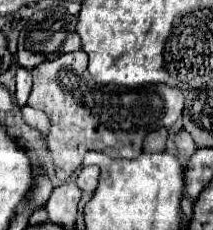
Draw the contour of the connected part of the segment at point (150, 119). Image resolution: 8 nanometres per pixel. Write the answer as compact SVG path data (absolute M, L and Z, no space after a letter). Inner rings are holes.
M75 51L53 61L45 61L37 65L31 75L33 89L27 105L43 111L51 121L45 143L59 181L67 181L81 169L87 149L105 151L117 159L137 157L147 133L159 127L171 127L183 115L185 97L181 89L169 85L95 85L87 71L85 51Z

